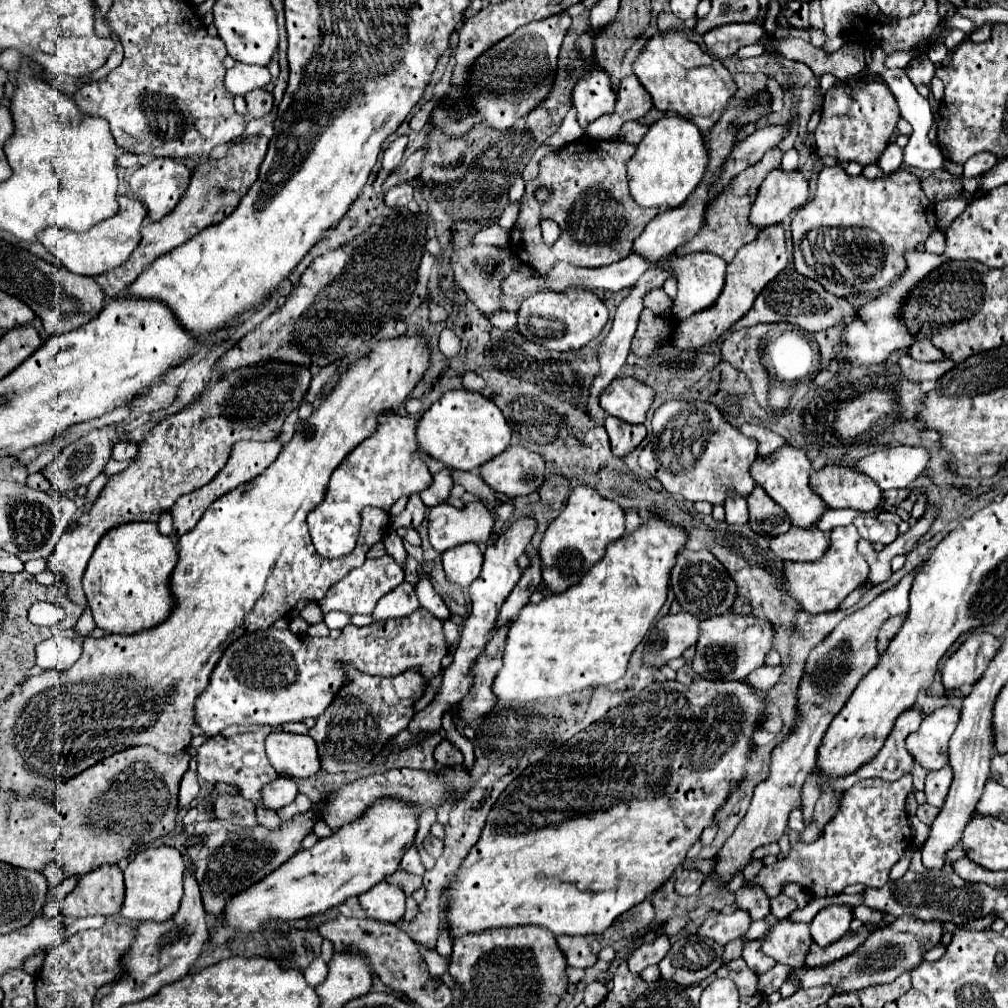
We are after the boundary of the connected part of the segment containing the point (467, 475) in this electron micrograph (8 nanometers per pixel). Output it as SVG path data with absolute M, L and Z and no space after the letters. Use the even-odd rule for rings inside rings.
M452 469L452 475L454 475L454 481L456 483L464 485L464 489L470 491L470 493L474 493L480 501L486 501L494 509L500 505L500 499L496 499L494 489L492 491L488 489L488 485L482 481L478 469L476 471L456 471L456 469Z

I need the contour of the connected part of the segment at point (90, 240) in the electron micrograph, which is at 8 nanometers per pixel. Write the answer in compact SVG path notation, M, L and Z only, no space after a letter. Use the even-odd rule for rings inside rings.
M118 197L120 203L120 211L94 225L92 229L88 229L86 233L74 233L68 229L58 229L58 227L48 227L42 233L38 233L38 241L52 251L58 261L74 275L84 275L84 277L98 277L102 273L108 273L116 267L120 267L130 253L140 245L142 237L140 237L140 227L146 219L146 207L140 201L132 201L128 197Z

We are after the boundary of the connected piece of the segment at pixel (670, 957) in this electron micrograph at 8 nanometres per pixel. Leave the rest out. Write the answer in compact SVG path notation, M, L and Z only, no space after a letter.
M688 935L674 941L658 967L662 979L688 987L714 975L724 963L722 955L724 945L700 935Z

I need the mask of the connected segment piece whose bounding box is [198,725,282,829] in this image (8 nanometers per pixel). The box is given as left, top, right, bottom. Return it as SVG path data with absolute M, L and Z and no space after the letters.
M232 725L222 733L210 737L198 747L198 775L210 783L234 783L240 787L242 797L254 803L256 819L266 829L280 829L280 817L274 809L266 809L262 801L262 787L278 777L264 753L264 739L272 731L270 725Z

